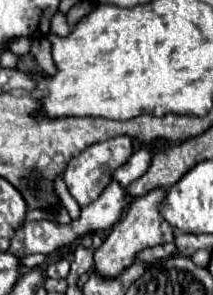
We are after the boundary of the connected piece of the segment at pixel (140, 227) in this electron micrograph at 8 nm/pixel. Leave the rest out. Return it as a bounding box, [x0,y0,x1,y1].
[94,189,174,277]

